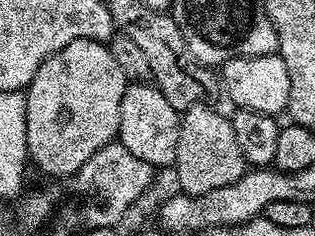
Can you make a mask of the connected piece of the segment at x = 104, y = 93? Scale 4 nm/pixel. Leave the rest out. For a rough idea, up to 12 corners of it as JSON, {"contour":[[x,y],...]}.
{"contour":[[69,41],[25,89],[27,158],[74,177],[117,139],[127,74]]}

